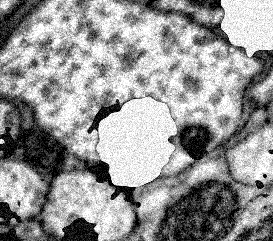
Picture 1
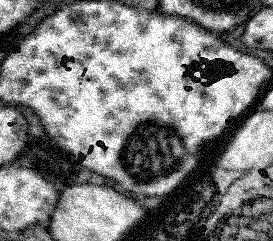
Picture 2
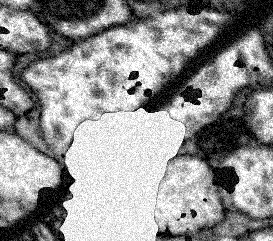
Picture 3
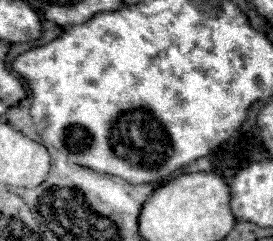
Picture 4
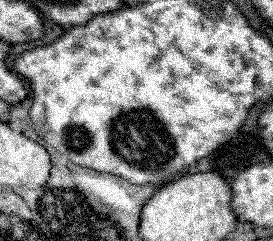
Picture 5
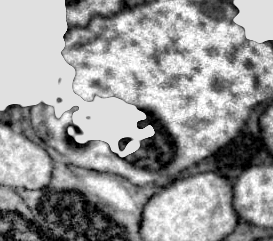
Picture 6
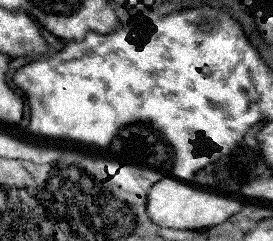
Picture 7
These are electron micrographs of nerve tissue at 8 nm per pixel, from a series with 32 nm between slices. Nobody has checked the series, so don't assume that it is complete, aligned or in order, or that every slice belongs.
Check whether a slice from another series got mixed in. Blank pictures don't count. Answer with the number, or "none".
none

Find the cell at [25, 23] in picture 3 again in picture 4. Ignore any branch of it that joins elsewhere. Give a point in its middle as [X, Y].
[12, 21]

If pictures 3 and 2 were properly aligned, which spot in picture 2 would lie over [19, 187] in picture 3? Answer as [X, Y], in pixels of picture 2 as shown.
[245, 156]

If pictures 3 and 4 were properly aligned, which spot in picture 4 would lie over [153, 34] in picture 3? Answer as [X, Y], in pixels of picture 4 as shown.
[141, 20]

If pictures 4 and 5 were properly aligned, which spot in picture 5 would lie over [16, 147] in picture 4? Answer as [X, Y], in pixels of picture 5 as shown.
[16, 147]

